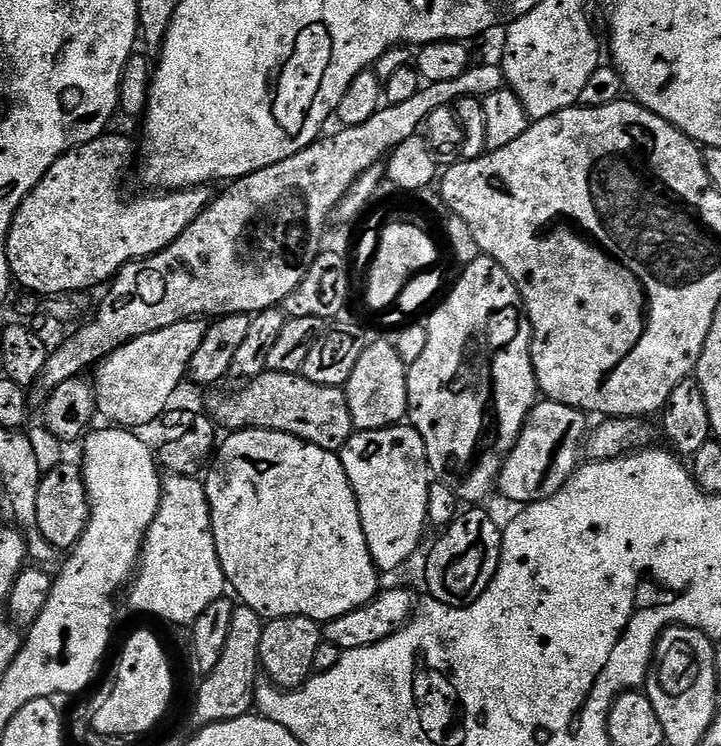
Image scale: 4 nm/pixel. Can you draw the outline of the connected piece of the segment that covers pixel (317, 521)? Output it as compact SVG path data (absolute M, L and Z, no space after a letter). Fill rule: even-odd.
M241 428L228 434L224 445L219 445L214 459L211 461L208 477L203 477L204 493L210 506L214 546L218 550L218 562L224 571L227 587L240 595L239 603L243 607L254 610L265 621L281 619L283 616L305 616L317 622L327 622L342 614L350 614L350 610L361 608L372 603L372 599L381 591L381 573L372 560L370 550L366 546L366 534L362 530L362 522L356 505L356 495L346 478L346 470L342 466L339 455L327 452L313 444L307 444L297 436L285 432L271 432L261 428Z

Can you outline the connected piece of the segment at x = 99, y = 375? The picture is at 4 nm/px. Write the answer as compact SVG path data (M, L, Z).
M193 318L139 335L130 343L111 352L95 367L92 376L97 413L109 423L129 430L141 430L171 407L171 400L181 382L185 381L190 359L208 333L209 323Z

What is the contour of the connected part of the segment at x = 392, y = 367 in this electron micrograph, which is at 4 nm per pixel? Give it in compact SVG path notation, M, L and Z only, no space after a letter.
M391 339L376 340L367 345L364 353L358 358L350 378L343 386L346 394L346 402L350 406L350 418L355 431L369 432L370 430L382 430L392 428L401 423L408 414L408 365L398 358L398 350Z

